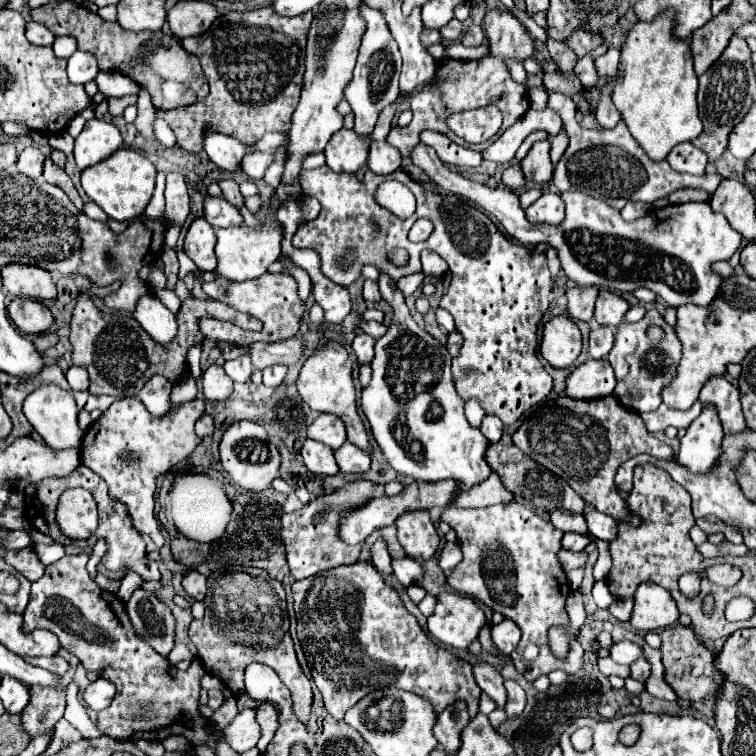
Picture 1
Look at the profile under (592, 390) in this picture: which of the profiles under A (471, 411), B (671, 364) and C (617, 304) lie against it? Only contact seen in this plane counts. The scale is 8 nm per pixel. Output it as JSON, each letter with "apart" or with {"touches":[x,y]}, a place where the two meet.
{"A":"apart","B":{"touches":[613,373]},"C":"apart"}

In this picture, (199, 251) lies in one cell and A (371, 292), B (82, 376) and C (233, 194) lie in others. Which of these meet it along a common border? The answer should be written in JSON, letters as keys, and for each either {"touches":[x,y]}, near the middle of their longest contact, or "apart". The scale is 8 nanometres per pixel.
{"A":"apart","B":"apart","C":"apart"}

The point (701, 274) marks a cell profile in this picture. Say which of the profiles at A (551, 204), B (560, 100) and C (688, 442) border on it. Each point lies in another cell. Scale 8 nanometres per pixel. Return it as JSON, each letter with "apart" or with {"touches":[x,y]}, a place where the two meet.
{"A":{"touches":[548,223]},"B":{"touches":[593,197]},"C":"apart"}

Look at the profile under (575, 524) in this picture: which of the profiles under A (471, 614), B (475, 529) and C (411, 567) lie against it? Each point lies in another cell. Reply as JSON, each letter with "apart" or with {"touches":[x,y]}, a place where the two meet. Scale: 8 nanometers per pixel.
{"A":"apart","B":{"touches":[555,526]},"C":"apart"}

